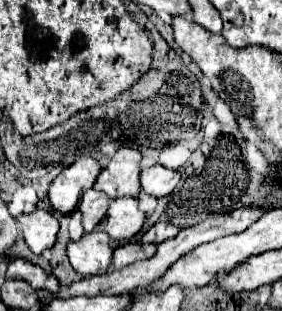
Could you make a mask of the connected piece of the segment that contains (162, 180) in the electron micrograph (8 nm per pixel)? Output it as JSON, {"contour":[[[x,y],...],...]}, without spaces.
{"contour":[[[154,165],[140,173],[142,191],[146,191],[148,195],[154,195],[154,197],[170,195],[174,191],[174,187],[178,185],[178,181],[180,181],[180,171],[168,169],[164,165]]]}

